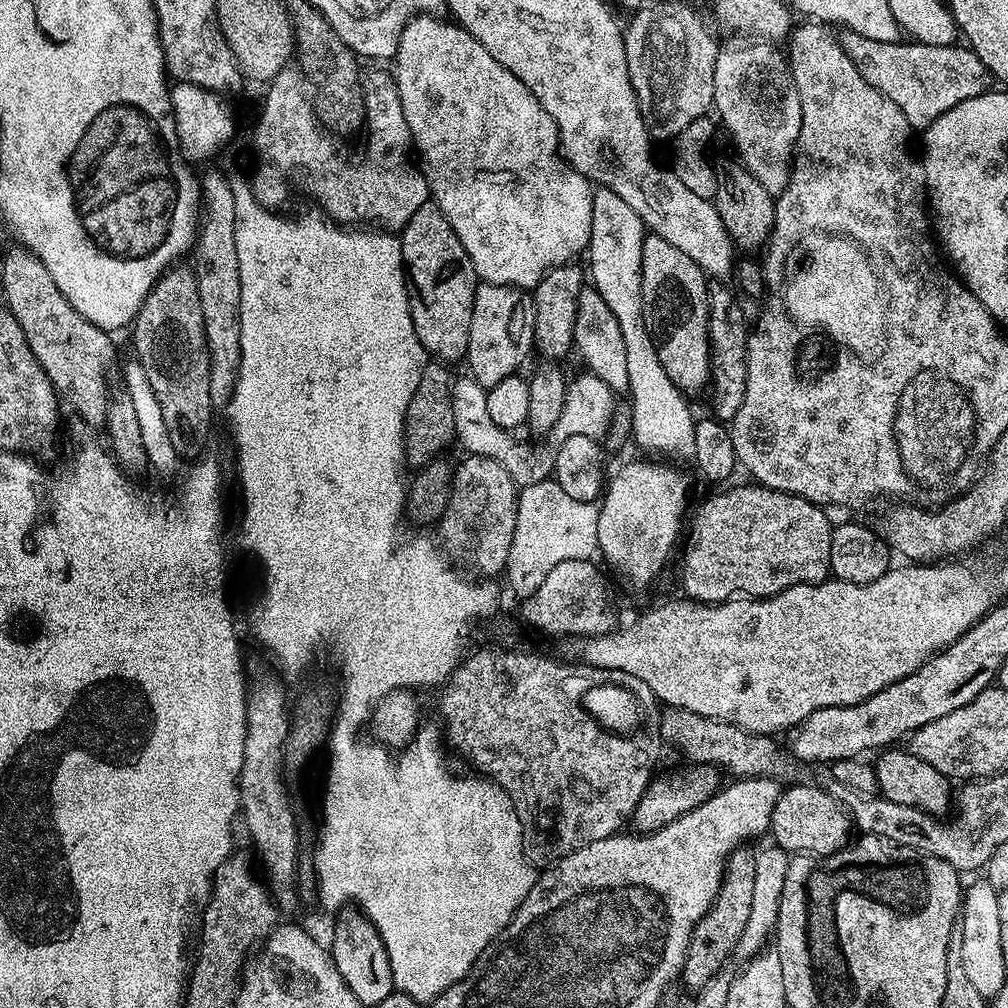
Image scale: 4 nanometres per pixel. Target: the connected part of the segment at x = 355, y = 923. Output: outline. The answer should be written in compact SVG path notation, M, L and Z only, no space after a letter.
M344 910L339 913L340 921L336 924L336 937L330 943L332 961L338 966L338 972L350 990L354 990L354 998L365 1006L374 1006L392 995L392 963L388 957L386 946L382 942L380 932L368 921L368 917L359 910Z

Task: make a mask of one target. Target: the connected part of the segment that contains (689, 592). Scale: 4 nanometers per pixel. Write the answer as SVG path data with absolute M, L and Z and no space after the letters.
M747 482L741 488L732 488L729 492L716 492L708 496L696 508L696 513L691 513L690 523L686 528L686 539L684 544L684 557L680 560L680 588L685 597L695 600L701 604L723 604L724 601L736 597L763 598L773 596L790 586L799 584L821 584L830 576L830 538L832 537L833 521L828 521L828 516L823 507L812 504L801 496L791 496L788 492L778 492L775 488L766 488L760 482Z

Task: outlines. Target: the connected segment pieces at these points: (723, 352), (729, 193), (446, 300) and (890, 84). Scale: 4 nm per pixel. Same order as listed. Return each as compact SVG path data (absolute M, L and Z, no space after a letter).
M712 282L708 286L708 345L712 351L712 374L710 377L710 393L712 392L711 415L721 422L731 422L742 406L742 398L746 398L749 333L744 332L744 308L736 301L737 293L731 288L732 293L724 284L727 283Z
M724 156L721 160L717 159L714 163L716 175L714 203L722 218L722 226L726 226L728 237L733 240L737 249L763 249L768 243L768 236L774 226L776 201L757 178L747 172L738 159L729 156Z
M436 203L423 204L414 210L414 218L399 233L404 259L404 275L408 285L408 305L425 353L440 362L463 361L470 342L470 318L474 314L474 294L478 277L470 262L470 254L462 246L458 234L446 222Z
M847 30L841 31L839 37L841 46L854 66L858 66L862 78L866 78L874 90L886 94L886 98L906 114L909 129L928 128L939 116L946 114L946 110L958 106L958 102L966 102L989 91L990 73L967 46L876 42Z

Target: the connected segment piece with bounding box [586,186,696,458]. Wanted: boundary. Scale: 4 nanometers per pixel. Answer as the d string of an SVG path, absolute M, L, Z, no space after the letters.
M603 186L597 187L592 193L592 217L590 218L590 238L586 249L588 256L587 271L590 273L591 287L595 288L606 302L614 317L618 320L618 327L622 330L622 341L626 352L626 374L629 378L627 393L632 394L631 439L644 452L653 452L653 457L685 456L691 458L694 454L694 426L696 420L688 409L689 397L680 391L674 382L670 382L670 374L662 370L662 362L658 358L658 350L654 346L654 338L650 338L650 330L646 330L646 318L642 318L642 242L646 229L642 218L614 194L614 190Z

